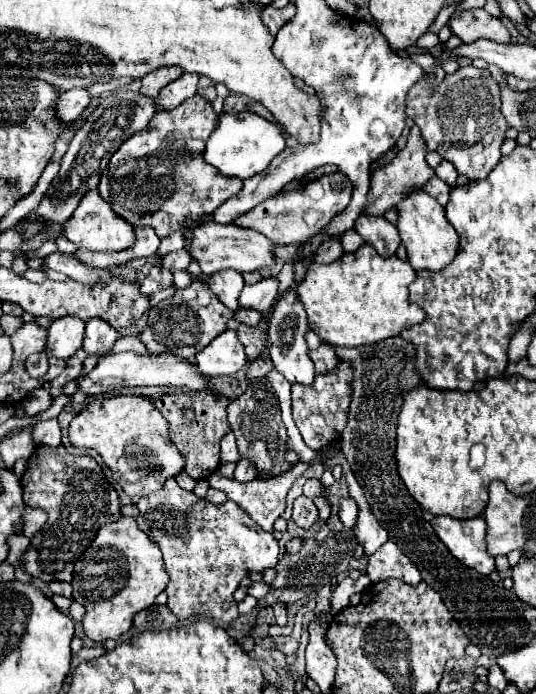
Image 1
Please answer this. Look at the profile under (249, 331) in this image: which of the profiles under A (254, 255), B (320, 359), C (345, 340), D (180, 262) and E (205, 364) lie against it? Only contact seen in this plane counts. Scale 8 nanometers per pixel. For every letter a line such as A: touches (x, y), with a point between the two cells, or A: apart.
A: apart
B: apart
C: apart
D: apart
E: touches (242, 344)

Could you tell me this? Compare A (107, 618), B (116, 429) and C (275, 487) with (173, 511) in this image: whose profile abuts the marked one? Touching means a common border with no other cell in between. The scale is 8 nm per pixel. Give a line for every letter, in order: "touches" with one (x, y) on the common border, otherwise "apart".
A: touches (158, 548)
B: touches (156, 491)
C: touches (249, 516)

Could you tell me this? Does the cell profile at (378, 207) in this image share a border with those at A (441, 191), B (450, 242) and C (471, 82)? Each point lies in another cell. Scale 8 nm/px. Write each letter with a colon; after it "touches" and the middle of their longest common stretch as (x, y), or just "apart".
A: touches (427, 181)
B: touches (407, 196)
C: touches (422, 137)

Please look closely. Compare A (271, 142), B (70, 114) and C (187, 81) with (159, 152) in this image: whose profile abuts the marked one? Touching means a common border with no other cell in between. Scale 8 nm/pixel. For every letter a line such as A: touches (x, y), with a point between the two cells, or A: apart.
A: touches (211, 164)
B: apart
C: touches (178, 105)

